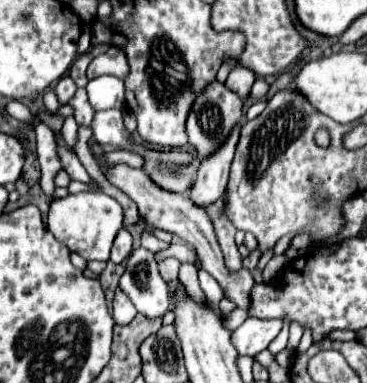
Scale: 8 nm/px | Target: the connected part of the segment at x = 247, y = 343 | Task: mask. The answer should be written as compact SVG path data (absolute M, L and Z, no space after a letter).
M249 316L233 334L231 342L243 356L255 356L269 346L269 342L281 332L281 320L261 320Z

